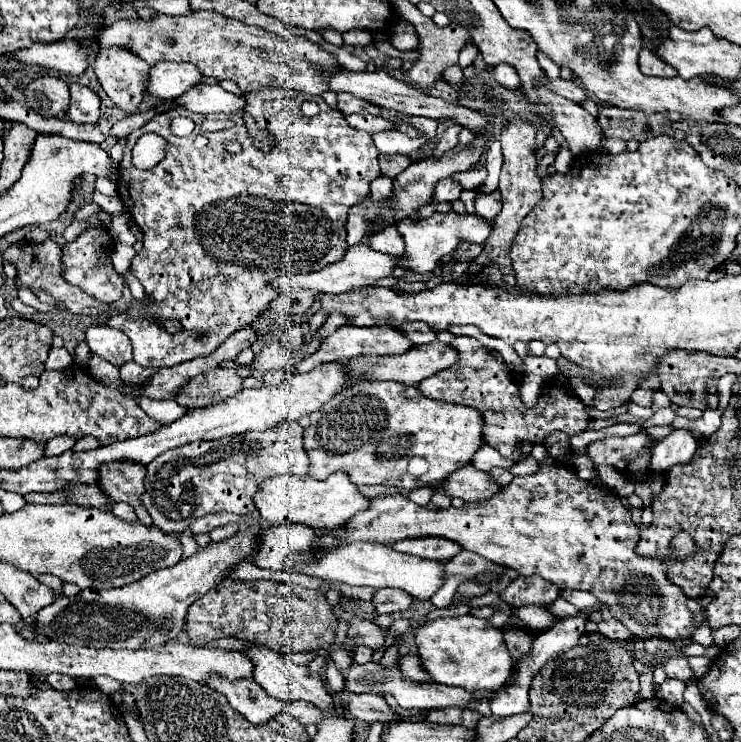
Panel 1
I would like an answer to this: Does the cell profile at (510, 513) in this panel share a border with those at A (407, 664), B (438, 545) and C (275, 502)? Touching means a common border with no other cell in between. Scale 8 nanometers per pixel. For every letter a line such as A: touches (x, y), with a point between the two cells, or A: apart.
A: apart
B: touches (432, 535)
C: touches (350, 520)

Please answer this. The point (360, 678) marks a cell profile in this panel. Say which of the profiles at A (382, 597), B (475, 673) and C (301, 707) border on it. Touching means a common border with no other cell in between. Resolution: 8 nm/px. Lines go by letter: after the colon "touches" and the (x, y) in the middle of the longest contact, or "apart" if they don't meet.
A: apart
B: touches (453, 686)
C: apart

